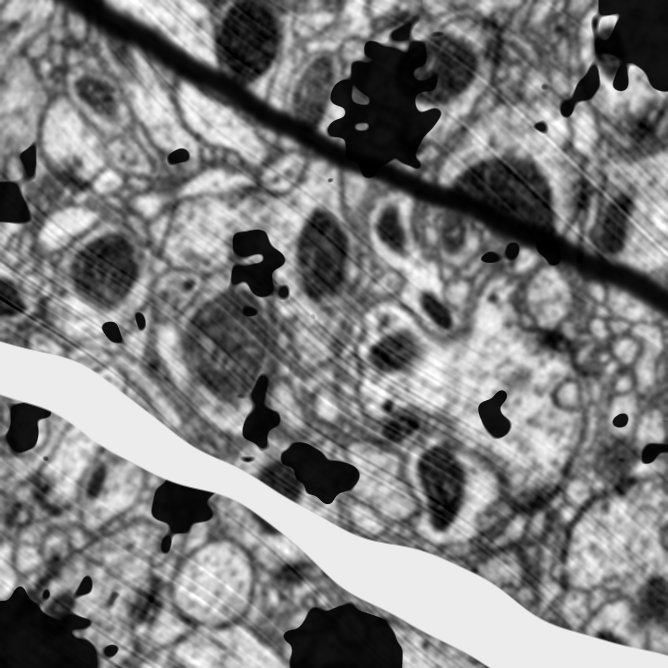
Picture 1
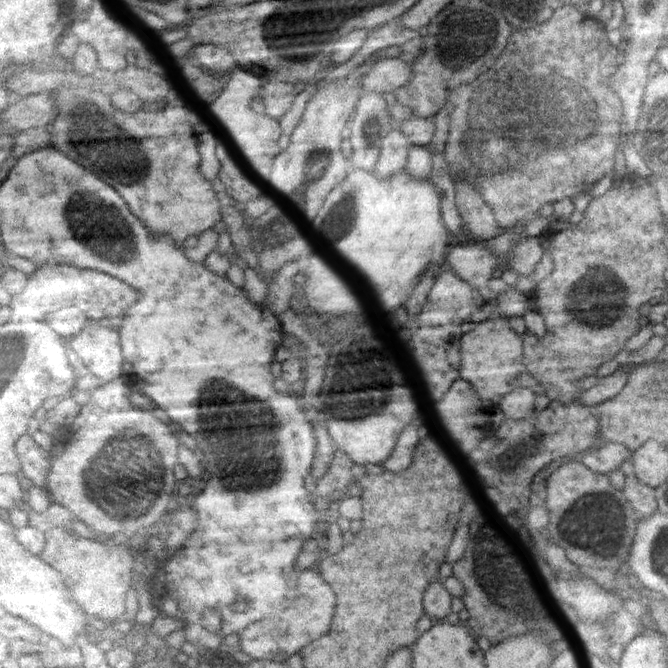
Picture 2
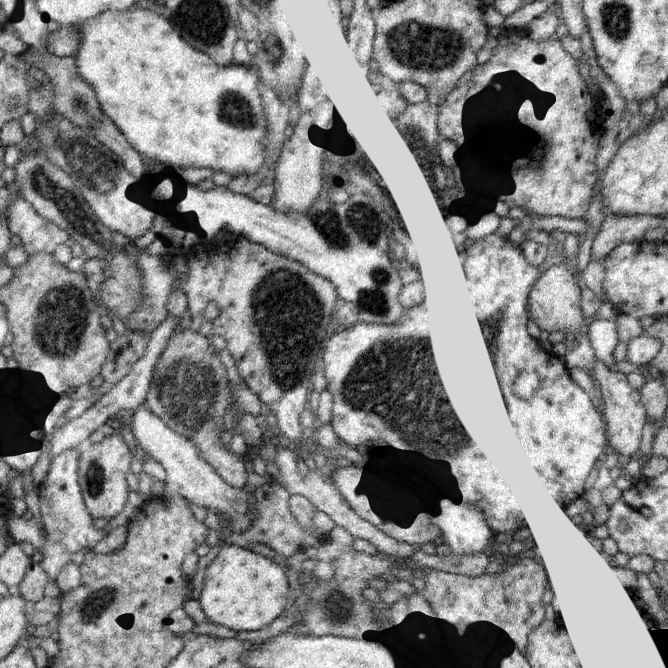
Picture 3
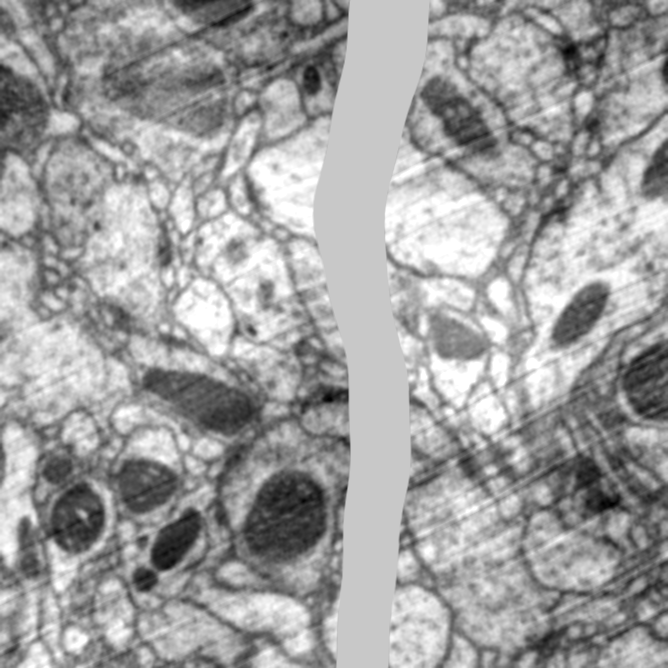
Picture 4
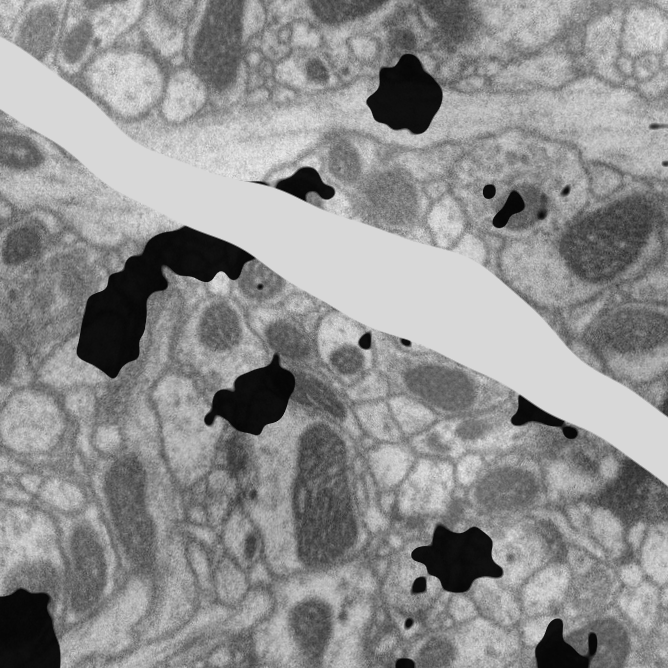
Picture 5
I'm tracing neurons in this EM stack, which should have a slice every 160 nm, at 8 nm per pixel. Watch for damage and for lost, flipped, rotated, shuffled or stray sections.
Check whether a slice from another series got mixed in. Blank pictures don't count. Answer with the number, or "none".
5

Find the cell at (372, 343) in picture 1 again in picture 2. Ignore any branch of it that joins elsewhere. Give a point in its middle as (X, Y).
(192, 343)

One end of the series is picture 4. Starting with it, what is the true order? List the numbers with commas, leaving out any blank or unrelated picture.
4, 2, 3, 1

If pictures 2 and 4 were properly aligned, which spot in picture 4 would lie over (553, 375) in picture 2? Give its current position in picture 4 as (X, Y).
(158, 330)

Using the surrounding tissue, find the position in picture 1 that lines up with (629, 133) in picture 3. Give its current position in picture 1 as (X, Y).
(609, 199)

